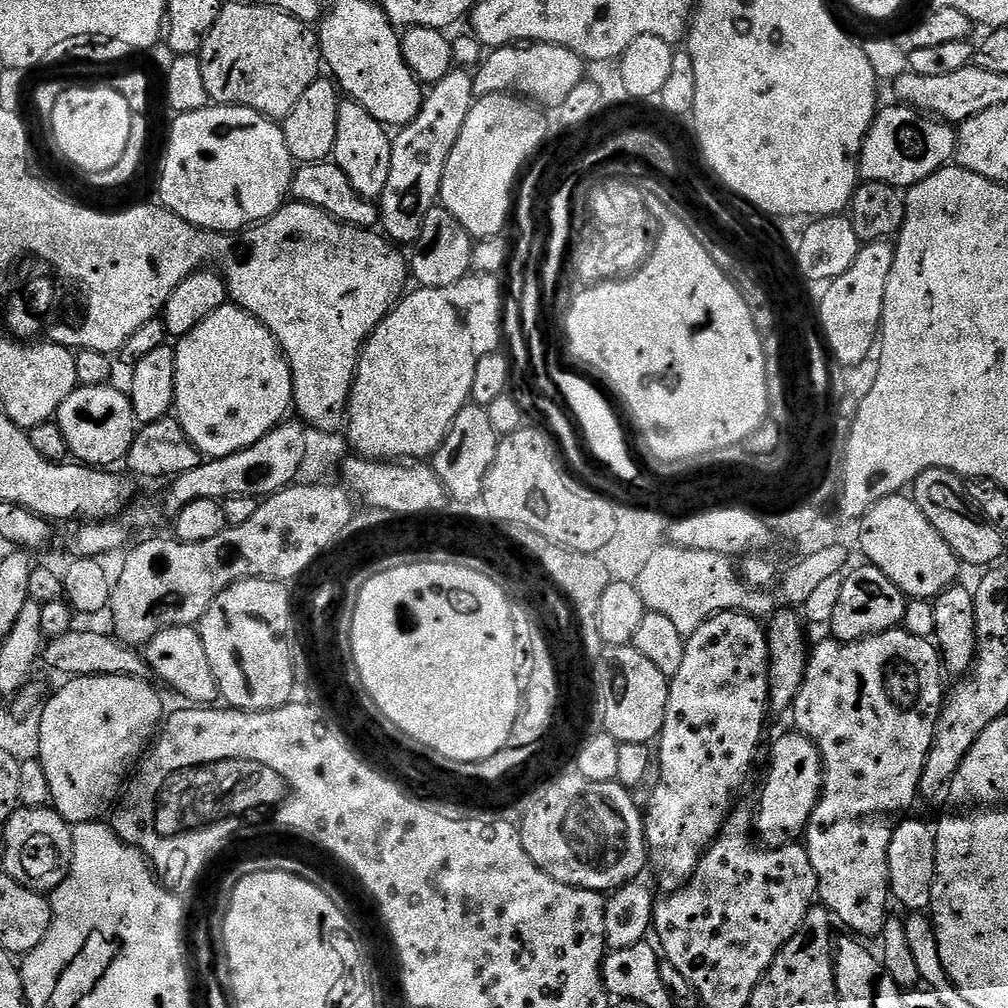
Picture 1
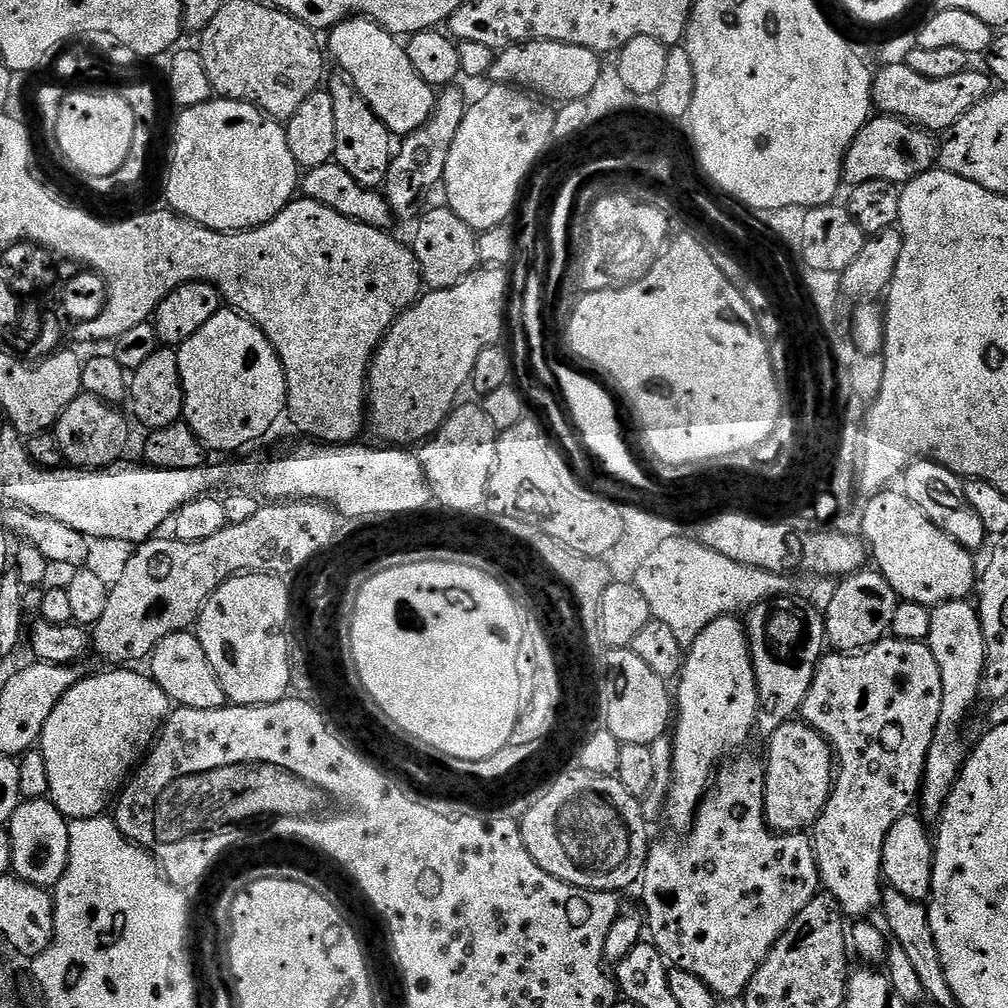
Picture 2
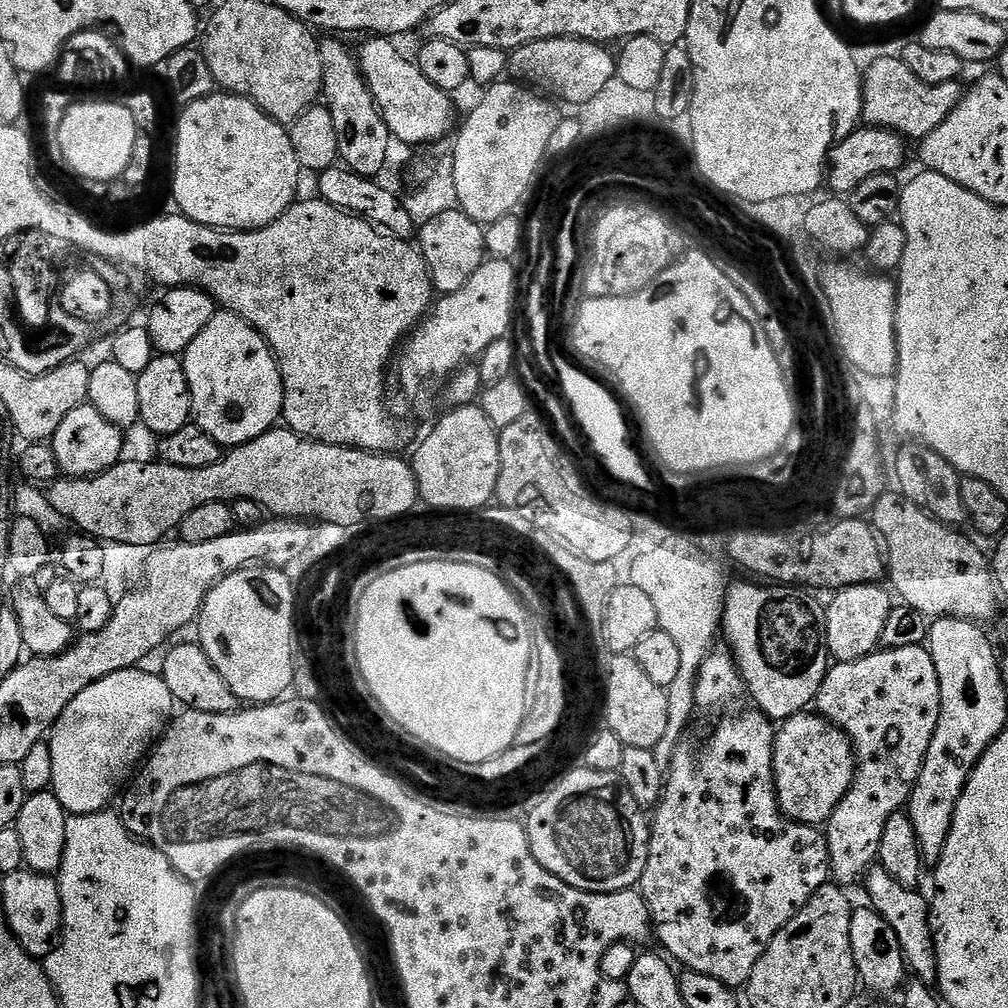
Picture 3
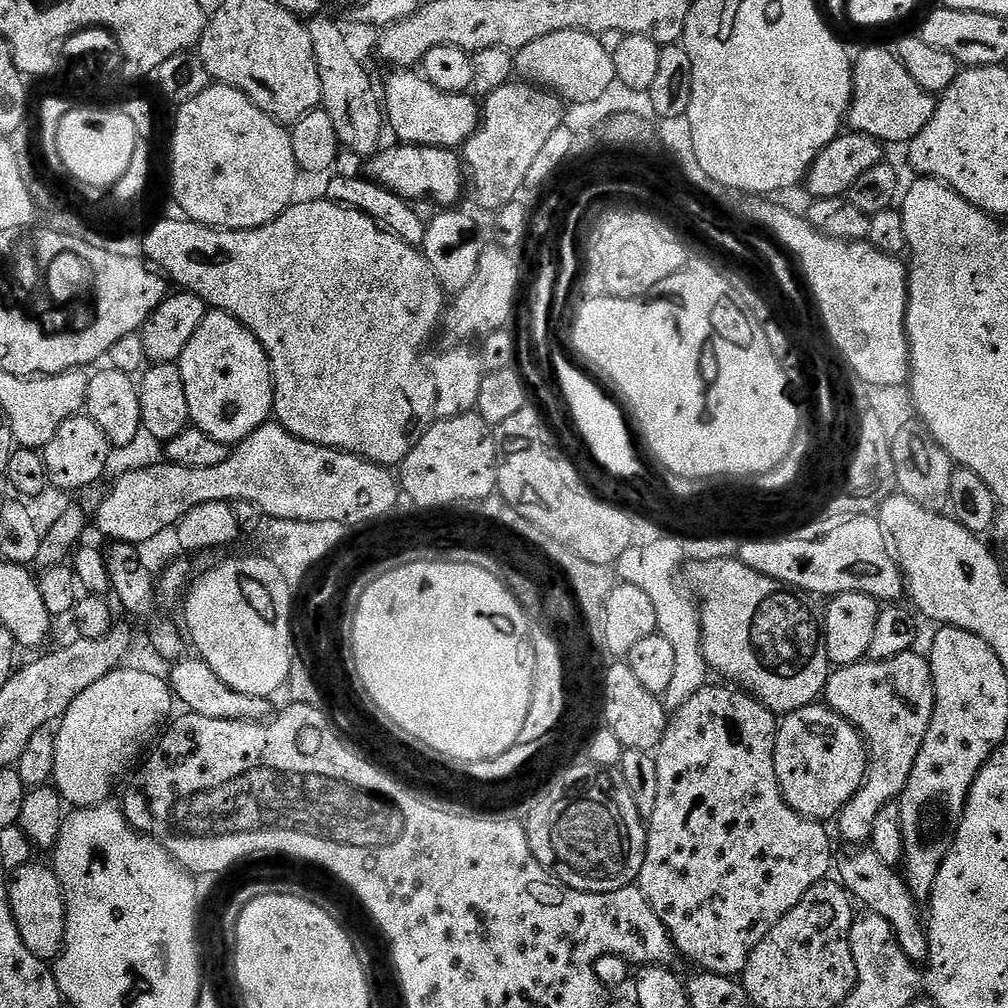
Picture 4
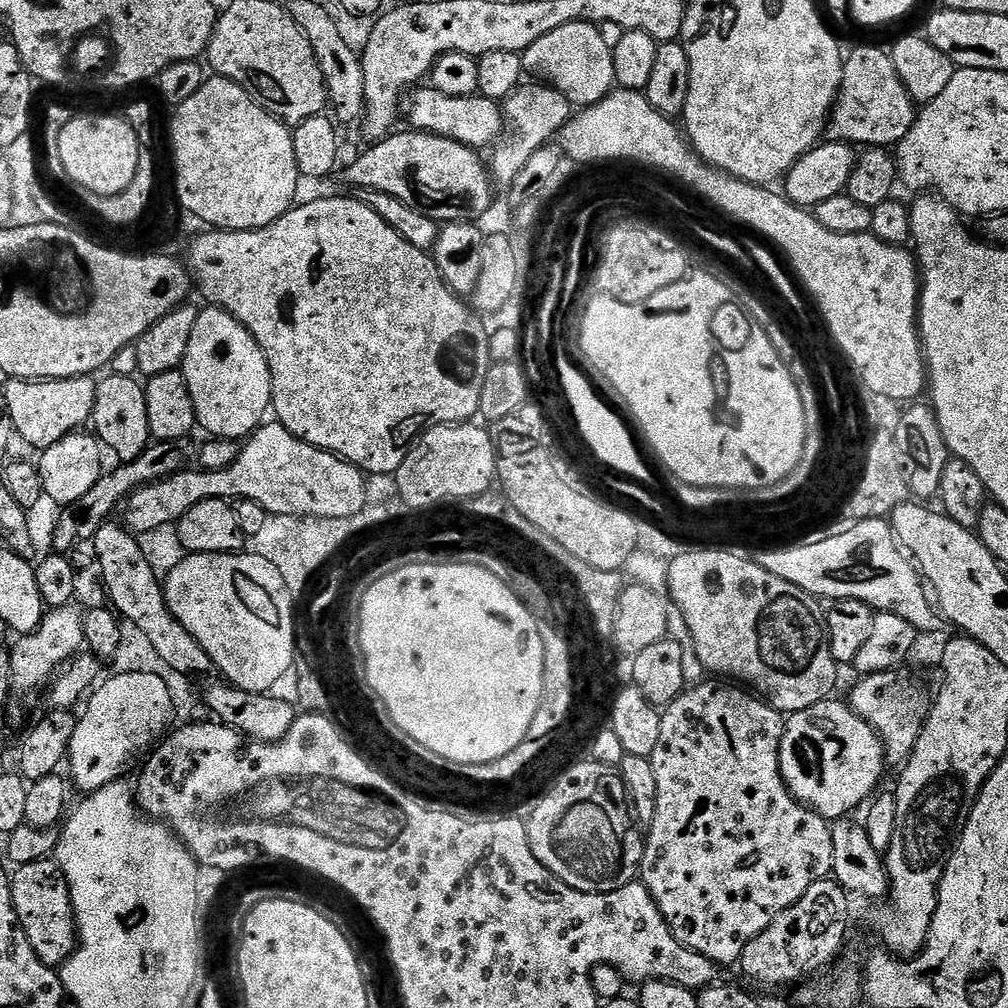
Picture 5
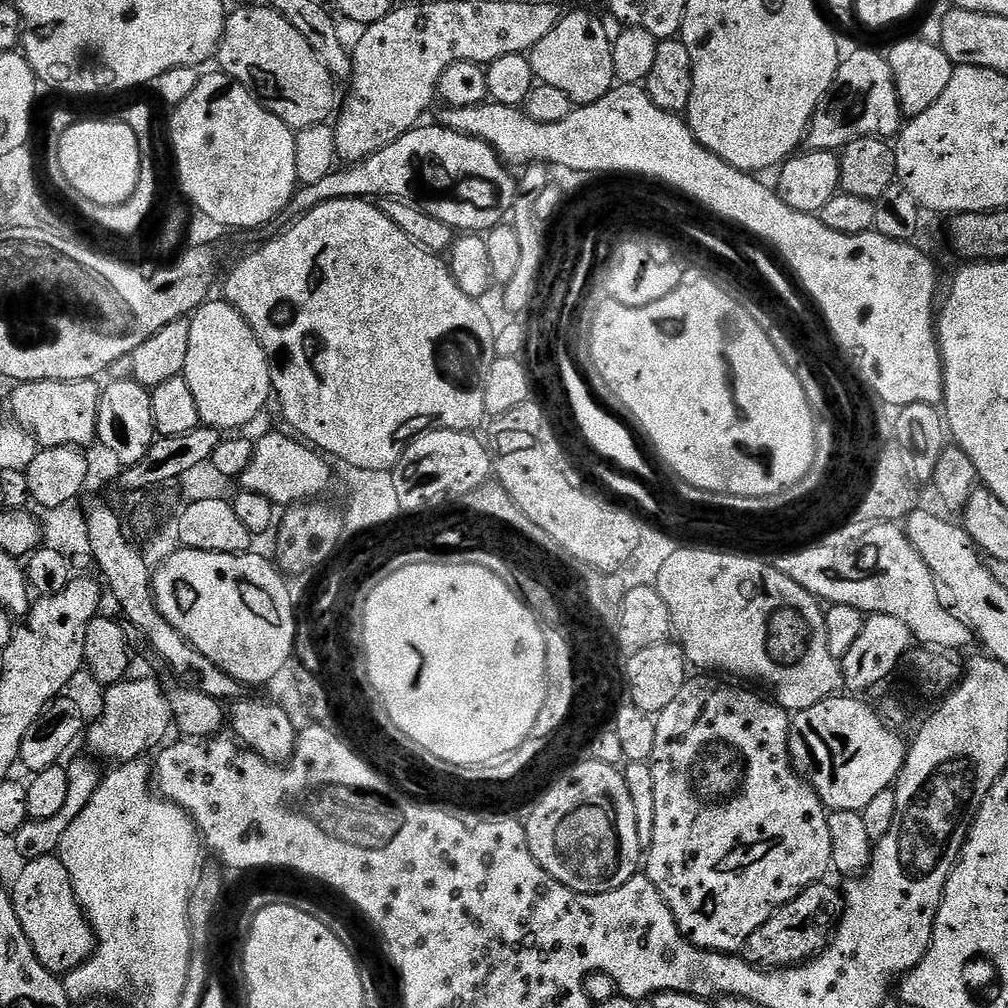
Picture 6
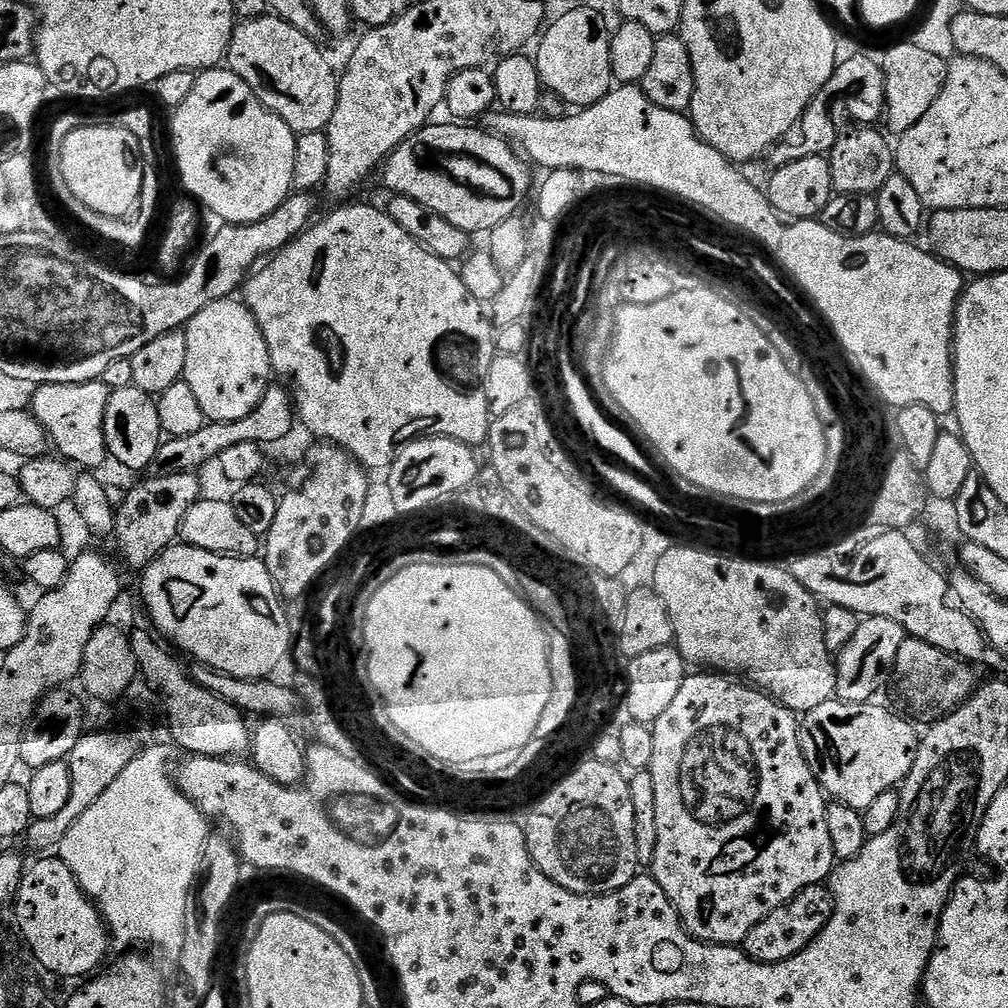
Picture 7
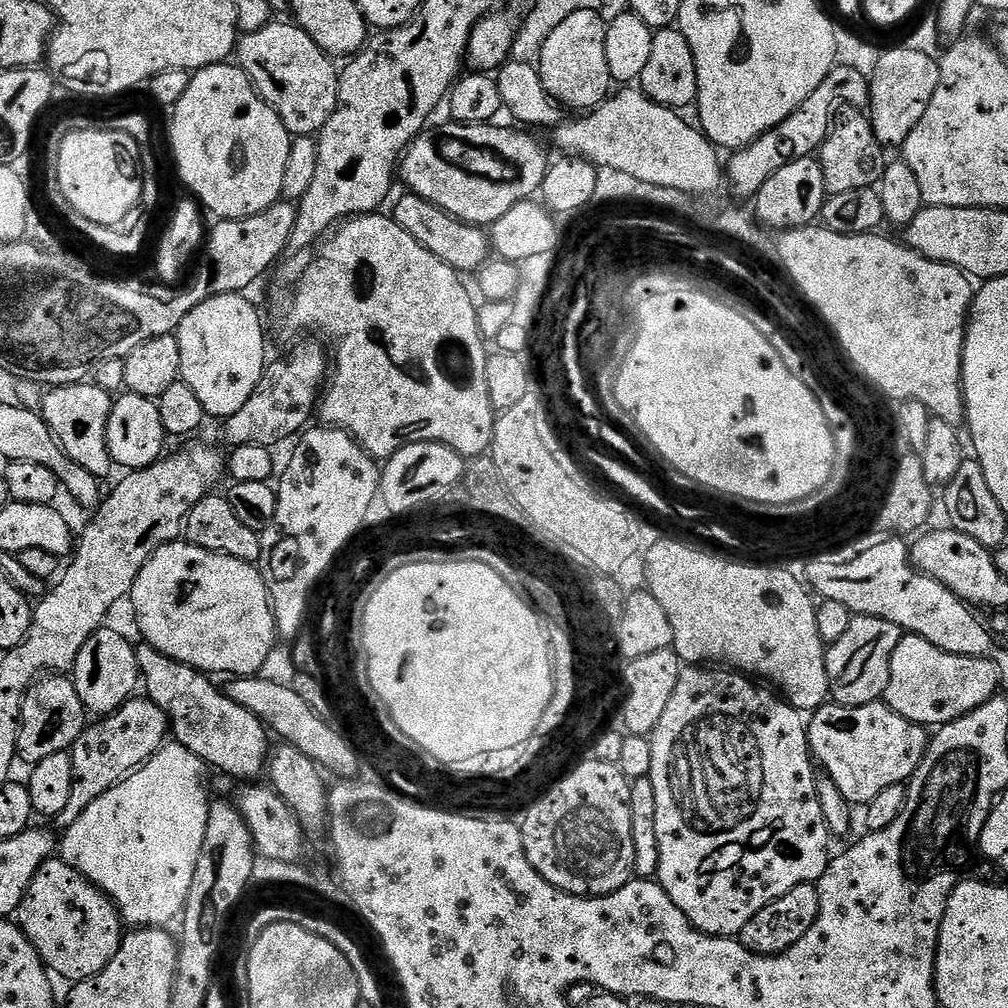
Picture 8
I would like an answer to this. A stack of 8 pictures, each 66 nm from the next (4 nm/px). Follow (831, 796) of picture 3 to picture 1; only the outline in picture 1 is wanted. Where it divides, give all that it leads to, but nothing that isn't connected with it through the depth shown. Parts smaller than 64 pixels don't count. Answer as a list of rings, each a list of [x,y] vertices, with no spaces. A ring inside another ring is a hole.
[[[789,730],[772,744],[768,777],[760,792],[760,805],[754,808],[754,832],[766,848],[781,848],[797,843],[807,833],[810,814],[824,789],[824,763],[816,743],[801,732]]]

